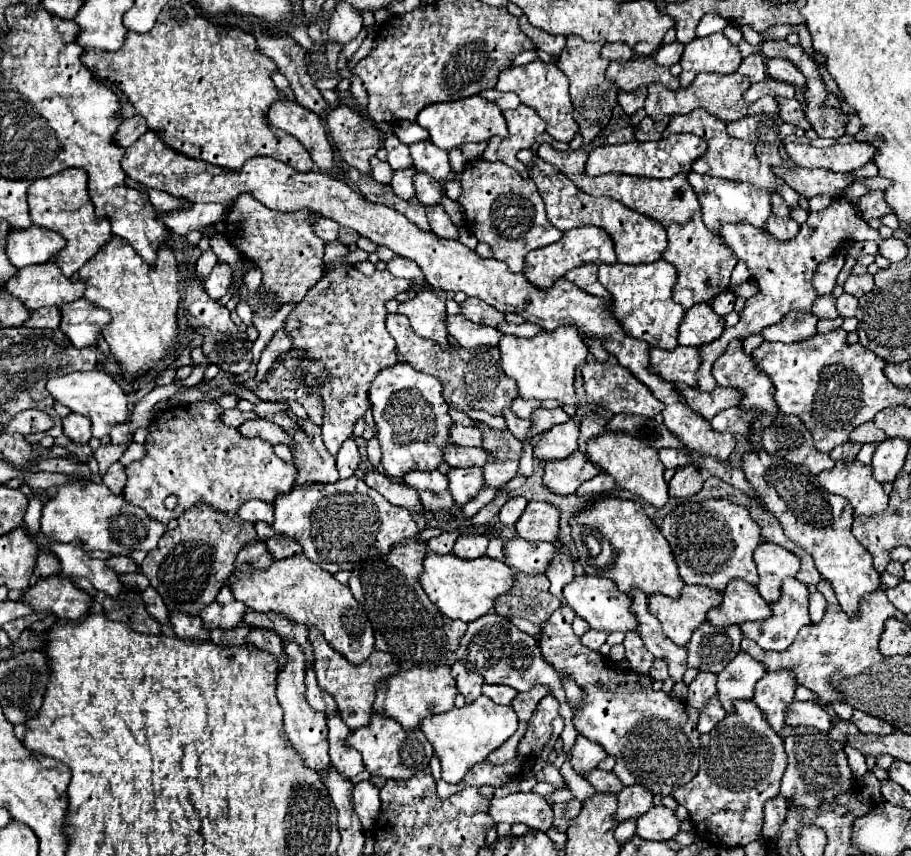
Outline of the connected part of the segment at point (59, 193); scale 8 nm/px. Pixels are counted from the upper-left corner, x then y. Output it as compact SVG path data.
M81 168L61 170L53 176L33 180L27 190L27 202L33 224L49 228L65 238L65 248L53 260L61 268L61 272L65 272L65 276L75 274L113 236L109 220L95 216L95 208L87 194L87 172Z

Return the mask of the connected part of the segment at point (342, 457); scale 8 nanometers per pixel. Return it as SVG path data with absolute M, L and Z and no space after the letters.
M353 438L345 440L343 446L339 448L339 454L337 454L337 470L339 470L339 478L349 478L355 474L357 470L357 464L359 464L359 450L357 450L357 444Z

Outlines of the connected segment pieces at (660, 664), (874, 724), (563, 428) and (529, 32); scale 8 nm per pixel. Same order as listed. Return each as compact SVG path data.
M655 658L649 674L655 678L655 680L667 680L669 674L667 674L667 662L661 660L661 658Z
M853 710L851 722L865 734L881 734L881 736L885 736L885 734L893 732L891 724L887 724L885 720L879 720L875 716L869 716L869 714L861 712L861 710Z
M569 420L543 432L533 446L533 454L539 460L561 460L577 450L577 438L579 438L579 424Z
M525 16L519 18L519 28L525 36L531 38L531 42L535 44L537 50L545 50L553 60L557 60L561 50L565 48L565 36L553 36L553 34L541 32L539 28L533 28Z

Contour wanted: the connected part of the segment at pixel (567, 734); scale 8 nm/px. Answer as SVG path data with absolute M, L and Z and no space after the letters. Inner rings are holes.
M485 614L473 622L469 622L469 630L467 634L461 638L461 648L457 650L457 658L461 664L465 664L465 668L469 668L471 672L477 672L479 676L483 676L485 684L503 684L503 686L511 686L515 688L517 692L525 692L529 688L533 688L535 684L545 684L549 686L551 694L561 702L561 708L559 708L559 716L565 720L565 728L561 732L561 738L563 738L563 750L567 752L567 762L563 764L561 768L561 774L563 778L567 780L567 786L569 790L573 792L573 796L577 800L585 800L593 794L593 786L581 778L569 764L569 752L571 752L571 744L575 742L577 738L577 730L571 722L573 718L573 712L567 704L567 698L565 698L565 690L559 682L559 676L553 672L553 668L549 668L549 664L545 664L545 660L541 658L541 652L537 648L537 642L533 636L517 630L509 620L497 616L497 614Z

